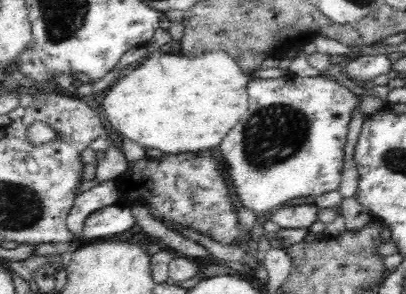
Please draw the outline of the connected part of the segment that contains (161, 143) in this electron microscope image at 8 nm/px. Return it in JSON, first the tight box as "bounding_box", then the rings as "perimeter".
{"bounding_box":[102,52,248,154],"perimeter":[[[206,52],[200,56],[157,53],[139,63],[135,69],[122,74],[105,92],[102,108],[113,130],[140,144],[142,148],[158,148],[164,154],[200,152],[206,148],[216,148],[228,130],[234,128],[248,110],[248,81],[248,75],[242,72],[237,60],[227,52]]]}

